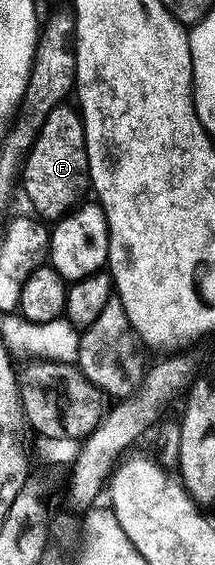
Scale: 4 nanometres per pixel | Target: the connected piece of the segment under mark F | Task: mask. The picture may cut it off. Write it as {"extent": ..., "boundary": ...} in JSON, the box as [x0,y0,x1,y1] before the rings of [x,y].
{"extent":[22,104,89,220],"boundary":[[[65,104],[54,108],[50,116],[46,116],[46,124],[38,132],[34,144],[28,149],[28,156],[24,159],[22,167],[22,190],[28,197],[28,202],[33,206],[35,213],[44,220],[59,220],[73,209],[89,193],[88,157],[86,156],[86,140],[84,139],[84,120],[79,109]]]}

